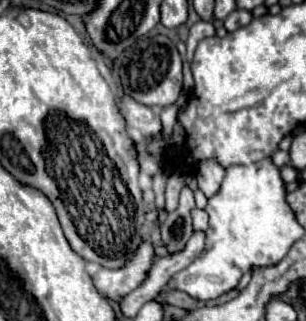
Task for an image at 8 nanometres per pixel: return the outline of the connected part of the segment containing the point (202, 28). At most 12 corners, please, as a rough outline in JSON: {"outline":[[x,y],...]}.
{"outline":[[196,22],[186,40],[187,59],[191,62],[196,44],[204,36],[214,36],[210,22]]}

